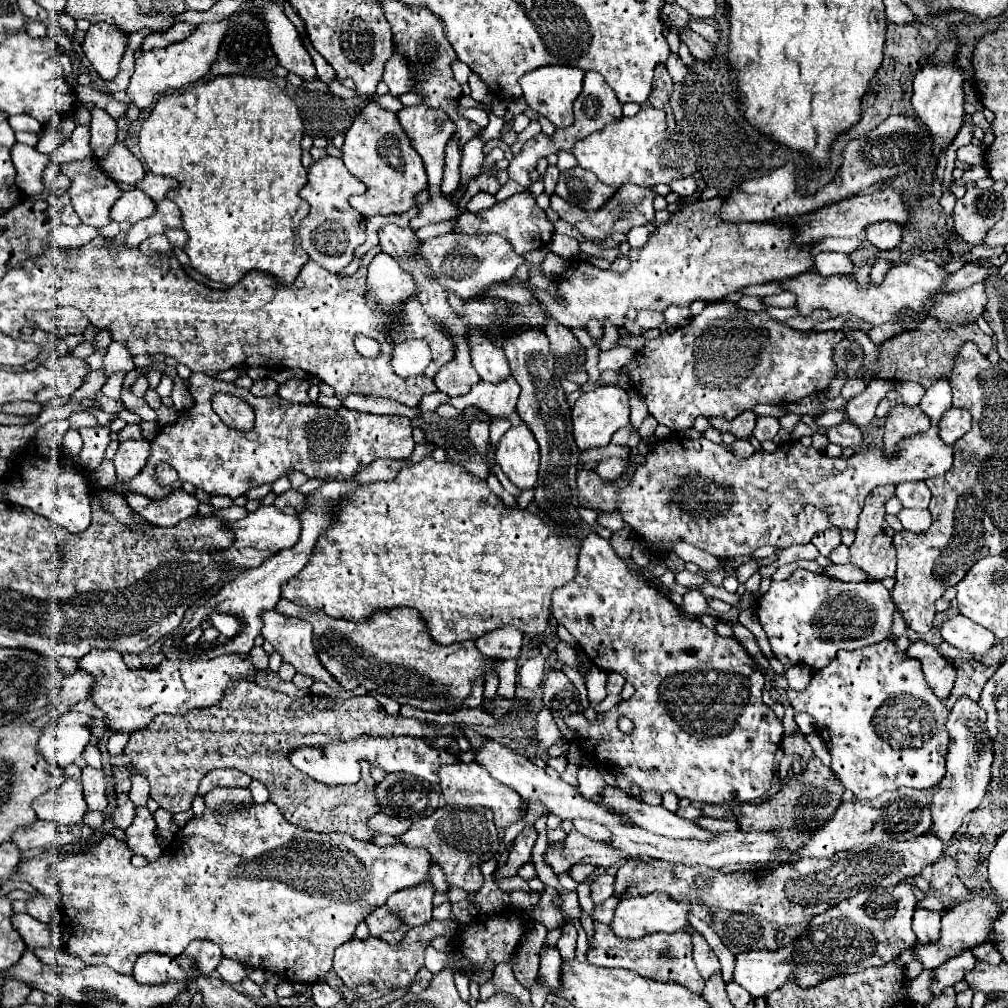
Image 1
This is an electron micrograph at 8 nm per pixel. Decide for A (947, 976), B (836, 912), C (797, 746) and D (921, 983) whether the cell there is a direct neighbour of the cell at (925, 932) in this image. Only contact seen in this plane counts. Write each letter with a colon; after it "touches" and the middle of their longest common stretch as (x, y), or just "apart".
A: apart
B: touches (912, 928)
C: apart
D: apart

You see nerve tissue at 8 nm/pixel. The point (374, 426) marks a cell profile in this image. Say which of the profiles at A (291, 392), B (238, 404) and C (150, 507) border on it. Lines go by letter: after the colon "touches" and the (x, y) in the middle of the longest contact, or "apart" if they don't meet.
A: touches (294, 401)
B: touches (221, 418)
C: touches (147, 496)

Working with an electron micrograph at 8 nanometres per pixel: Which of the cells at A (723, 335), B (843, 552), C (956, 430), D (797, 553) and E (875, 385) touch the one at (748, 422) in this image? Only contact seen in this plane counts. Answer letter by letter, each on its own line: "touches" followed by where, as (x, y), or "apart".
A: touches (732, 420)
B: apart
C: apart
D: apart
E: apart

